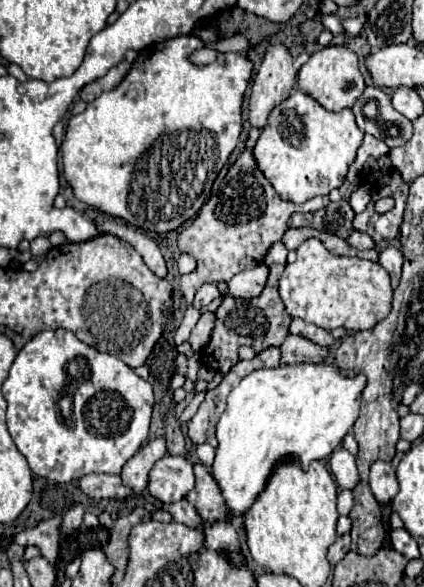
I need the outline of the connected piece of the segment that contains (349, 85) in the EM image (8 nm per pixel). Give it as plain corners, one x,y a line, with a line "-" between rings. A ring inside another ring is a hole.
329,45
311,55
311,59
301,67
297,89
311,95
319,101
327,111
341,111
345,107
353,107
365,89
363,75
359,71
359,59
355,51
343,45

